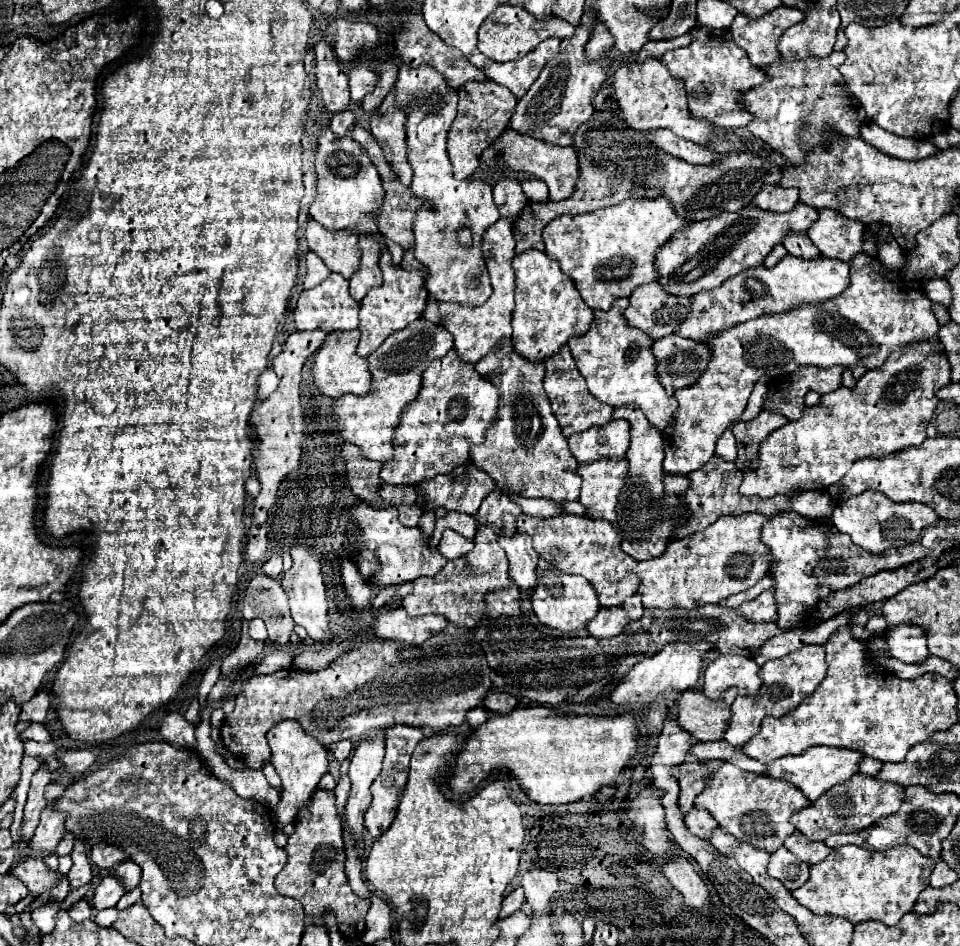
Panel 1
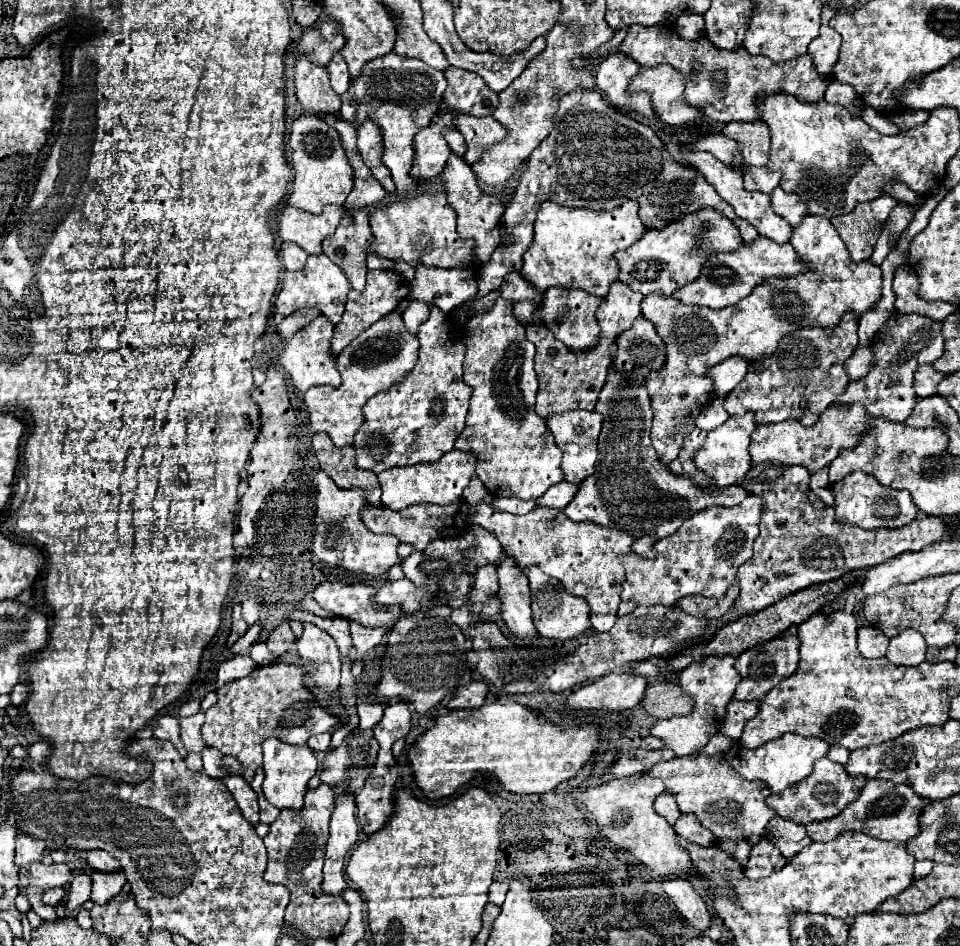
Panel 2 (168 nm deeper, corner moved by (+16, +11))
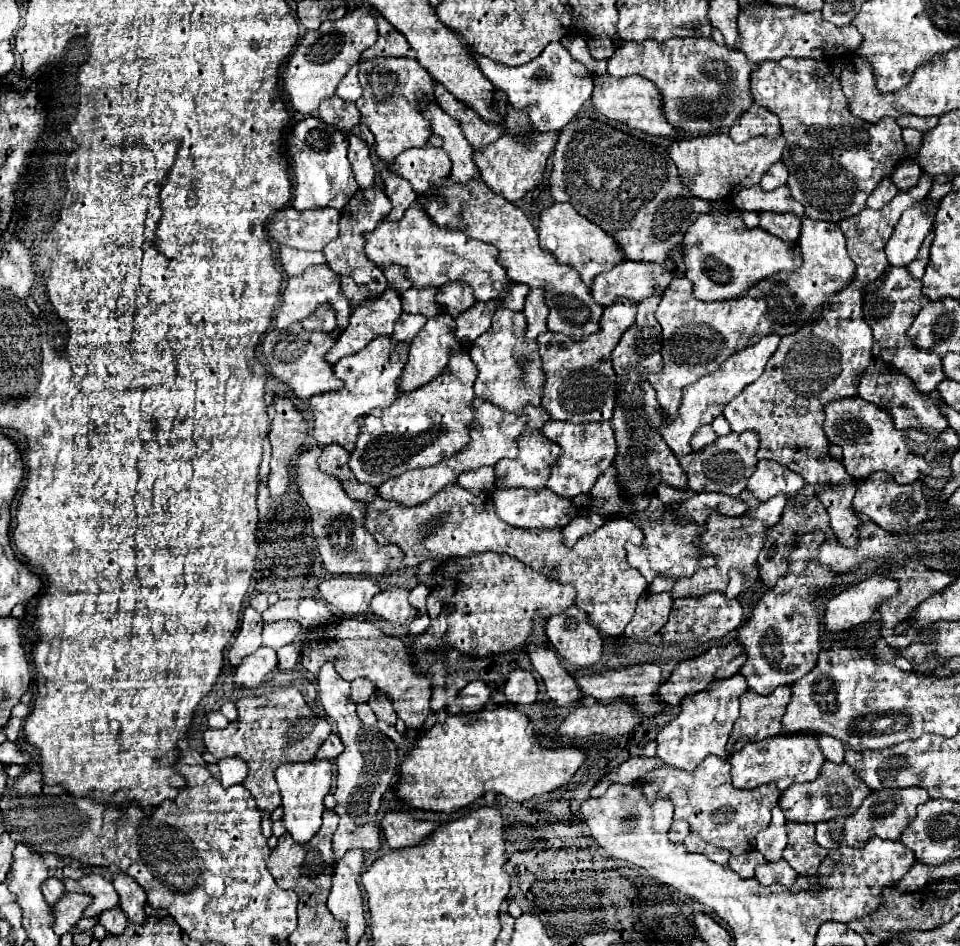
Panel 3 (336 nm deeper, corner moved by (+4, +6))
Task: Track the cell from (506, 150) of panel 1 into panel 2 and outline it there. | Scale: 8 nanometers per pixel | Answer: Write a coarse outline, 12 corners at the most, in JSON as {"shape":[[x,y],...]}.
{"shape":[[458,115],[468,165],[508,133],[494,117]]}

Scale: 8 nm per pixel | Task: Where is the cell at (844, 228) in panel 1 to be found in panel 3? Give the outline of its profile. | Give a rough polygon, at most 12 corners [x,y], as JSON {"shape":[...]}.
{"shape":[[760,186],[736,192],[732,204],[742,212],[792,212],[804,206],[788,186],[766,192]]}

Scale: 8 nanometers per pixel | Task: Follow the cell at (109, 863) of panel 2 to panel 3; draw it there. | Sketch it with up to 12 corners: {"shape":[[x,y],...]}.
{"shape":[[128,874],[112,882],[128,920],[144,924],[144,890]]}

